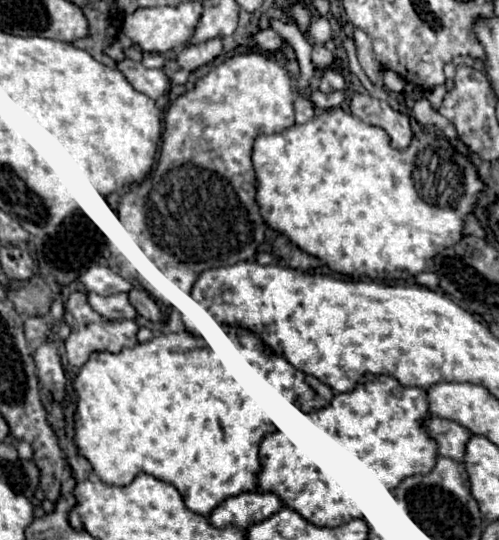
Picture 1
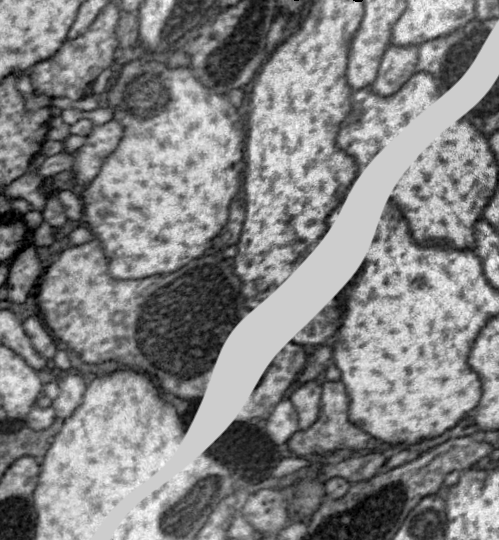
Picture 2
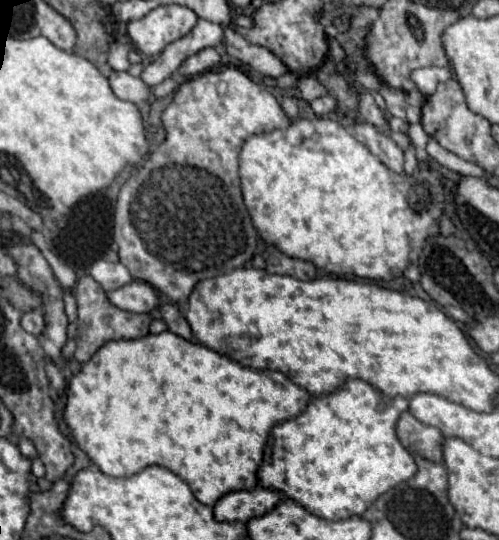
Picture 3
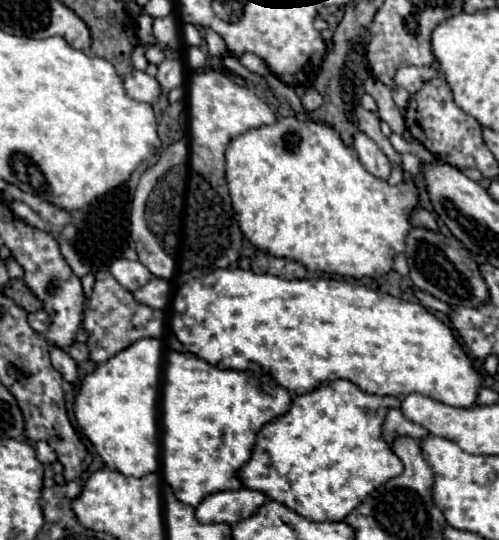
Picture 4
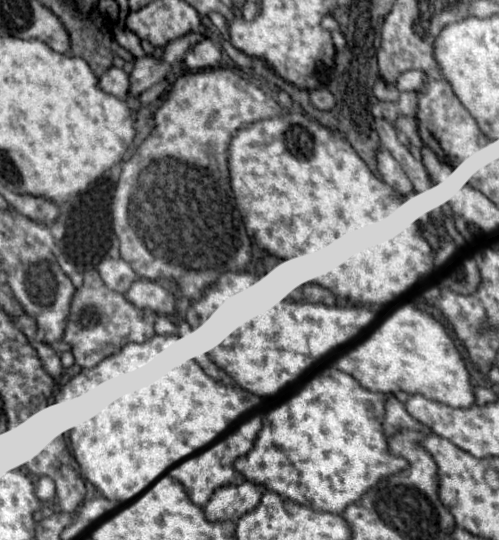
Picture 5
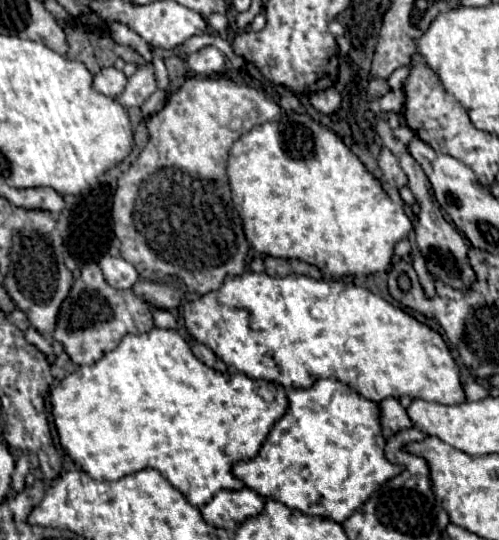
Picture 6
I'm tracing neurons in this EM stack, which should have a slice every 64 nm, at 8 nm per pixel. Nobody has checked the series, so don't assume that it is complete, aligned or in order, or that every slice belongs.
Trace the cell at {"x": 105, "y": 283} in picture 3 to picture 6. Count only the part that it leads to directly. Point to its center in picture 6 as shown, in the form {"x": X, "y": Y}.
{"x": 120, "y": 275}

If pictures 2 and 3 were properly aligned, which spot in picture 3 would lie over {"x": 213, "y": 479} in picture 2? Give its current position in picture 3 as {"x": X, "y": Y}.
{"x": 51, "y": 208}

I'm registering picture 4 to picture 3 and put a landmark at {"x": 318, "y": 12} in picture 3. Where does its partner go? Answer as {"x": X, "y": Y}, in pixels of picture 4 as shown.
{"x": 310, "y": 12}

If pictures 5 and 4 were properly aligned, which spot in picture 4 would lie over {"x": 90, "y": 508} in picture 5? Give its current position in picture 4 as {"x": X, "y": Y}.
{"x": 93, "y": 479}

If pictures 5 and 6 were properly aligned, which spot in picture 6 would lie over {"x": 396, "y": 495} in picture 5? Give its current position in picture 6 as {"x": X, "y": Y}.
{"x": 398, "y": 498}

